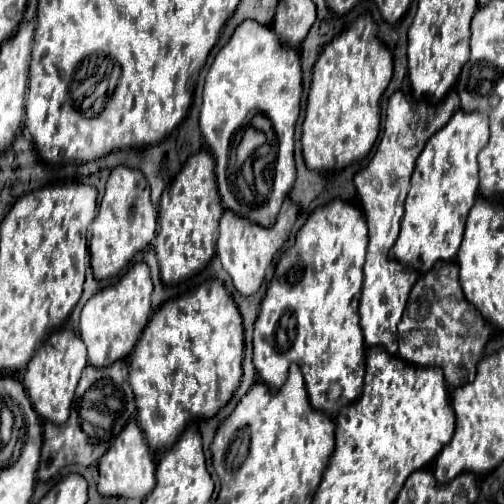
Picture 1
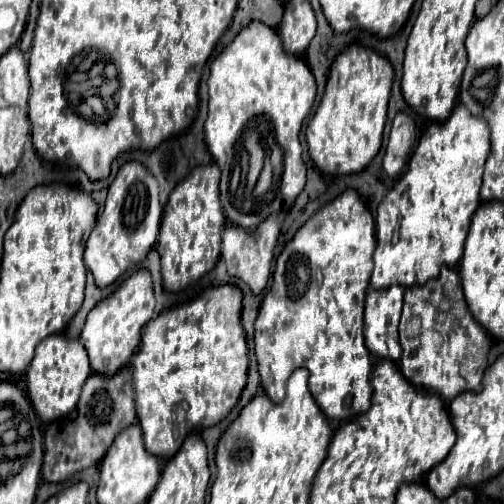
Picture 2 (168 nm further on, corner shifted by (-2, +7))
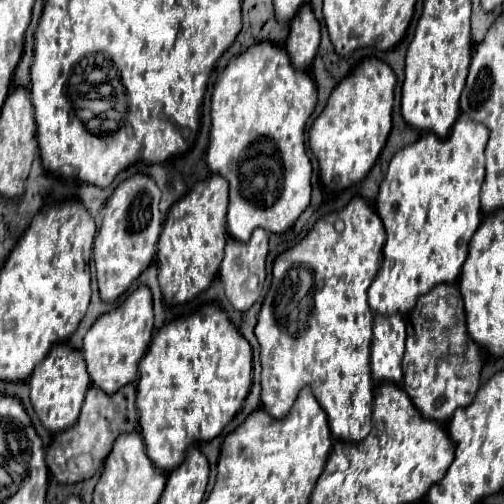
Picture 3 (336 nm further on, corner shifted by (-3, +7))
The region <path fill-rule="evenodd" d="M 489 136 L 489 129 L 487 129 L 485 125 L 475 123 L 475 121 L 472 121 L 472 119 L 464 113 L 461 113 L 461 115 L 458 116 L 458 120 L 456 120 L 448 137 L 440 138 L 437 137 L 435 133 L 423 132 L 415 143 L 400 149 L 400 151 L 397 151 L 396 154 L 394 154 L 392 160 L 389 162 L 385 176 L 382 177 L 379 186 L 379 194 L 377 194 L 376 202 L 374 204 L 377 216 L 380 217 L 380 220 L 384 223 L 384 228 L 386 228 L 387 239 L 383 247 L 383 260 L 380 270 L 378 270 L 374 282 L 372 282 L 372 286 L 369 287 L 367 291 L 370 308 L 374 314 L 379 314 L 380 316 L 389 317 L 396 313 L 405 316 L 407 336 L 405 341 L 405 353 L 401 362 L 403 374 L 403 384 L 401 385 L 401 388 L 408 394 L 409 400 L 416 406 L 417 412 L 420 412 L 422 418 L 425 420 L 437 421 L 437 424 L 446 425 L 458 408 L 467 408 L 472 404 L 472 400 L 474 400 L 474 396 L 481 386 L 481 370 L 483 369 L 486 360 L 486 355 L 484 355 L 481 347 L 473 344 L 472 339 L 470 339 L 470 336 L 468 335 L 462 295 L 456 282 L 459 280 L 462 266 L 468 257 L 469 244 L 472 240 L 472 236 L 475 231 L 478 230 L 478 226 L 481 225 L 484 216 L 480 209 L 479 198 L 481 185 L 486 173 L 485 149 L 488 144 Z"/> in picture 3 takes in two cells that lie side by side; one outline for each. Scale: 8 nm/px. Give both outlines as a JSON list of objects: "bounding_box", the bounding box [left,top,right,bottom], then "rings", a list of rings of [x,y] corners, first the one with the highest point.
[{"bounding_box":[367,113,489,317],"rings":[[[461,113],[448,137],[440,138],[437,137],[435,133],[423,132],[415,143],[400,149],[400,151],[397,151],[392,157],[392,160],[389,162],[389,166],[387,167],[387,172],[385,172],[385,176],[382,177],[379,186],[379,194],[377,194],[376,202],[374,204],[377,216],[379,216],[382,223],[384,223],[387,235],[387,239],[383,247],[383,260],[380,270],[378,270],[374,282],[372,282],[372,286],[369,287],[367,291],[370,308],[374,314],[389,317],[399,313],[402,316],[405,316],[405,314],[409,313],[409,311],[415,307],[418,298],[420,298],[421,295],[425,295],[425,293],[429,293],[435,285],[438,285],[439,283],[456,283],[457,280],[459,280],[459,275],[461,275],[462,272],[462,266],[468,257],[470,241],[472,240],[472,236],[475,231],[478,230],[478,226],[481,225],[484,216],[480,209],[479,198],[481,185],[486,173],[485,149],[488,144],[489,136],[489,129],[487,129],[485,125],[475,123],[475,121],[472,121],[468,115]]]},{"bounding_box":[401,283,486,425],"rings":[[[439,283],[429,293],[418,298],[414,308],[405,314],[407,336],[405,353],[401,362],[403,384],[401,388],[416,406],[417,412],[425,420],[437,421],[446,425],[458,408],[467,408],[481,386],[481,370],[486,355],[481,347],[473,344],[466,327],[463,300],[456,283]]]}]

